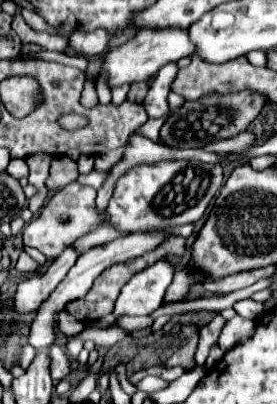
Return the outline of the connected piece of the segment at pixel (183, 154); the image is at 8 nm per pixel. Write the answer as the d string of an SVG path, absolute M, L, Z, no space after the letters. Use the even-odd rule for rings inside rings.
M134 131L128 137L128 145L124 149L122 159L116 165L110 167L104 185L98 189L98 197L96 197L98 209L106 209L108 207L108 199L112 197L112 191L114 191L116 181L124 173L128 173L132 167L138 167L138 165L154 165L158 161L206 159L206 155L210 155L210 153L204 153L200 149L168 149L166 145L162 145L158 141L152 141L152 139L144 137L142 133Z

